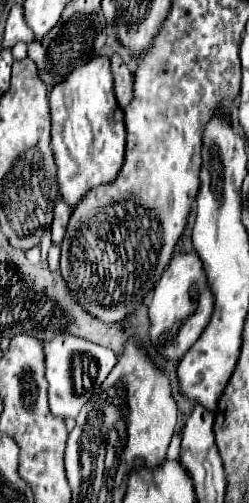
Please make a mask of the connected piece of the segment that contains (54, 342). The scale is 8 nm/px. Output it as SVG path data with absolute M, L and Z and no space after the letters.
M61 332L55 334L51 340L43 342L45 348L45 378L49 382L49 406L55 416L61 418L75 418L79 410L89 402L95 390L103 384L109 376L113 366L117 364L117 356L113 350L83 340L79 336Z

